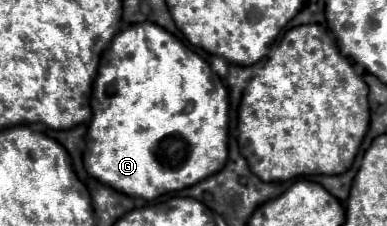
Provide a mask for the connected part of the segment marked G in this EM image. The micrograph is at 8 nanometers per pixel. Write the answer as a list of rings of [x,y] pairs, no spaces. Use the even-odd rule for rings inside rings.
[[[145,21],[145,23],[135,23],[117,33],[111,41],[111,47],[103,53],[103,61],[99,67],[99,75],[93,85],[93,95],[91,95],[91,107],[93,107],[93,119],[88,125],[88,140],[86,151],[84,152],[84,164],[87,173],[95,177],[97,181],[113,187],[115,191],[121,191],[125,195],[139,195],[143,199],[155,199],[161,193],[167,191],[177,191],[183,187],[191,187],[209,175],[217,173],[225,161],[227,161],[227,121],[229,121],[229,99],[227,99],[227,89],[221,83],[221,79],[211,71],[209,63],[201,59],[195,51],[191,51],[183,41],[179,41],[175,35],[165,31],[163,27]]]

